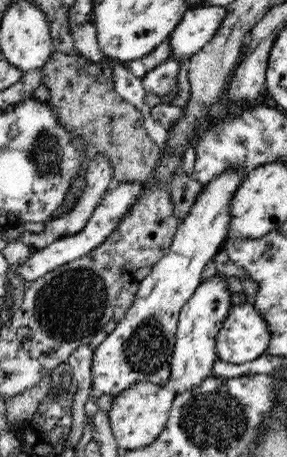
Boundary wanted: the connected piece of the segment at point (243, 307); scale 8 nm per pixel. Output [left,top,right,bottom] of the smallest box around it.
[216,301,270,365]

